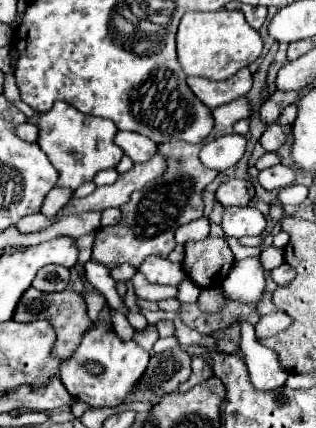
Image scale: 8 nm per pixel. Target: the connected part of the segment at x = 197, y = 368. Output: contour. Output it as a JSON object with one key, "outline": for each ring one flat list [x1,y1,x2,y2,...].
{"outline":[[192,357,192,373,189,377,189,379,181,384,178,388,179,392,187,392,192,387,194,387,197,384,200,384,205,379,211,377,213,375,212,368,209,366,209,364,203,360,200,357]]}

